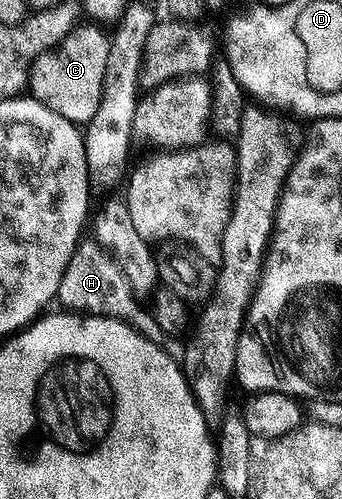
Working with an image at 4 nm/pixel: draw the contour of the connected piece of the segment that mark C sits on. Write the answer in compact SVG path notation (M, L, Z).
M89 27L93 28L87 29L85 33L81 33L81 30L74 31L56 48L44 52L29 69L27 81L32 99L55 110L55 114L63 114L63 118L78 126L88 125L89 120L95 118L95 110L99 110L105 81L105 63L109 53L106 33L104 36L100 27Z

